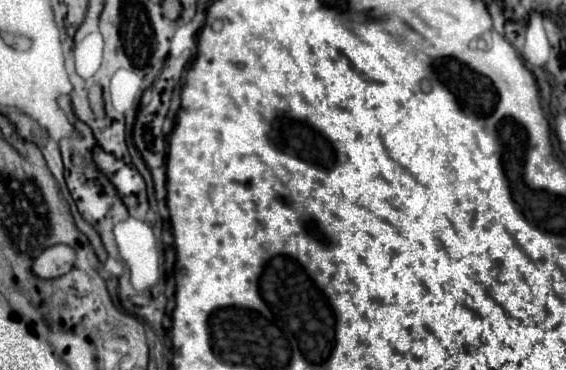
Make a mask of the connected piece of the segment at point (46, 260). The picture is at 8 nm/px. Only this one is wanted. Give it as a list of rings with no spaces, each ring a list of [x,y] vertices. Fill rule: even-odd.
[[[57,244],[47,248],[33,264],[33,272],[39,278],[59,278],[67,274],[75,264],[75,250],[65,244]]]

